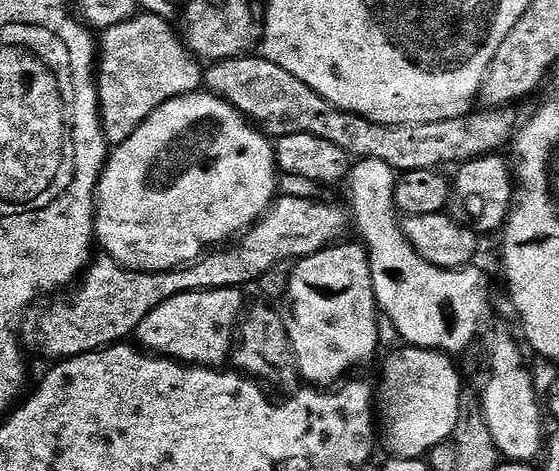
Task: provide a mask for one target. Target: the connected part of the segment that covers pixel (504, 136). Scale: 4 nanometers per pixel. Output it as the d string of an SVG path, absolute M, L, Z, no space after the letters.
M263 55L232 57L229 61L209 64L204 69L204 85L207 92L229 101L243 117L248 118L269 139L279 139L286 135L318 135L318 139L327 139L328 142L342 147L342 151L346 151L353 159L362 161L378 159L382 163L386 163L397 174L422 171L423 169L439 170L440 164L456 167L465 161L473 161L476 157L499 154L500 148L504 144L507 146L518 132L518 120L516 121L515 113L517 110L512 107L498 109L486 107L480 111L482 113L469 111L463 117L418 123L417 125L379 125L362 115L334 107L334 103L322 99L322 95L318 95L318 91L306 87L306 83L302 83L302 79L290 75L290 71L282 71L282 67L278 67L278 63L274 63L269 57Z

